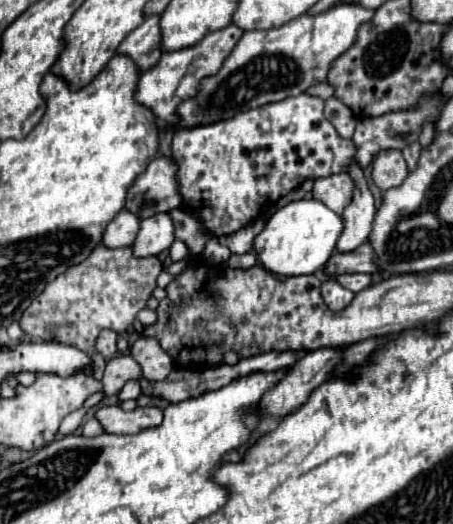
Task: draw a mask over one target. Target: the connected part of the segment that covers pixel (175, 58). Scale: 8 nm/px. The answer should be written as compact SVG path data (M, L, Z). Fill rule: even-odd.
M231 23L219 31L207 33L199 43L195 43L191 47L163 53L163 57L159 59L159 63L155 67L141 73L135 99L139 103L147 105L149 109L153 109L153 113L159 121L177 125L181 121L179 113L177 113L179 103L183 103L199 93L201 79L219 73L219 67L223 67L223 59L227 59L227 55L231 55L231 51L235 49L235 43L239 43L241 37L243 37L243 29L239 29L237 25Z

